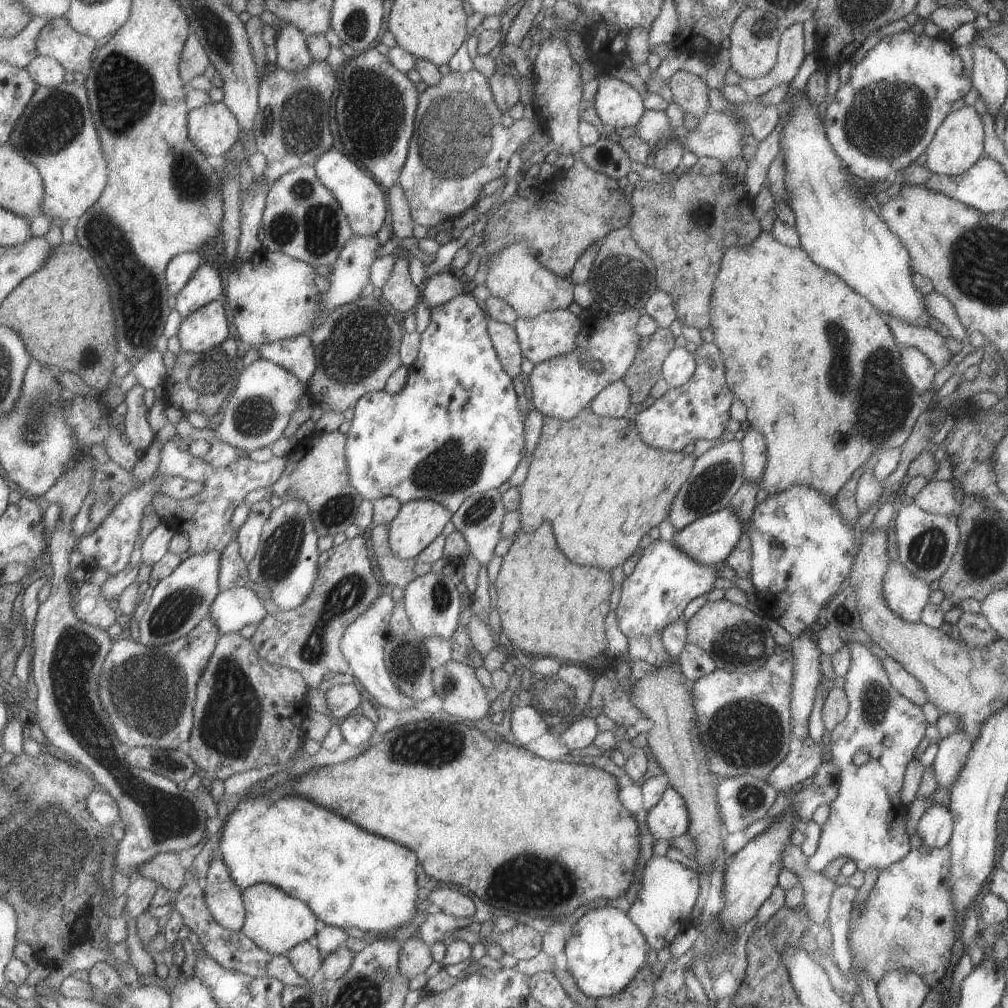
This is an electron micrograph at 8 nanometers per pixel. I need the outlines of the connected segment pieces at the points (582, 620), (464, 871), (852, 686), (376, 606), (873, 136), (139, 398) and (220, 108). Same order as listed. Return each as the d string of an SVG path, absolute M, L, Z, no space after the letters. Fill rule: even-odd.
M546 522L534 534L522 533L503 558L503 566L496 580L495 592L503 620L503 630L515 648L532 655L552 657L561 663L590 664L590 658L606 652L604 618L608 614L612 578L610 570L584 568L574 564L558 546L554 526Z
M426 718L403 726L395 727L383 737L375 740L368 750L362 754L346 759L344 762L328 765L315 766L294 776L295 781L290 786L280 788L278 792L282 796L296 794L302 798L310 798L318 802L324 808L330 808L340 816L353 820L374 834L398 841L400 844L414 849L424 865L426 872L442 882L452 883L469 888L474 894L494 909L501 909L514 916L519 914L532 914L532 916L566 916L580 908L590 904L592 900L610 900L624 896L628 886L633 880L638 856L640 856L640 832L638 822L632 812L628 812L620 798L618 790L621 786L614 776L601 768L580 763L567 763L555 760L546 760L534 752L527 750L521 745L511 743L509 740L498 742L484 730L480 730L468 722L445 721L441 718Z
M850 642L847 645L850 647L851 666L844 676L844 692L848 697L849 711L844 720L830 731L831 740L829 743L832 764L840 772L837 778L838 796L829 804L831 812L828 822L820 826L821 835L817 850L808 857L808 866L813 872L821 872L827 864L840 856L852 859L862 872L872 870L872 868L881 871L884 867L888 868L894 862L902 860L913 849L910 846L906 826L908 807L901 800L902 782L904 782L908 763L916 756L915 752L925 736L928 723L922 712L922 707L910 702L906 696L902 696L892 686L884 666L882 666L882 660L870 648L860 642ZM886 738L892 740L890 746L884 744ZM862 748L868 750L870 761L858 766L858 764L854 764L854 754Z
M390 591L384 592L382 596L372 606L366 614L360 618L346 632L343 640L343 649L350 664L353 665L353 674L356 675L364 685L366 693L376 699L384 707L394 709L398 712L414 708L415 700L410 698L401 688L398 688L394 682L392 673L389 671L387 663L387 646L394 636L392 630L392 620L397 611L397 604L392 598Z
M911 30L886 35L867 52L866 56L856 66L852 67L849 81L842 83L834 98L827 101L824 124L828 140L830 140L832 148L834 148L834 152L840 156L843 164L852 175L860 180L864 180L864 182L882 182L890 174L894 174L894 172L896 173L901 169L903 170L916 161L916 158L930 146L930 142L932 142L942 121L951 113L952 108L950 106L954 104L955 100L964 98L972 90L972 87L972 79L966 76L957 47L950 41L950 38L943 37L940 34L936 37L930 37L924 33L916 35Z
M137 384L127 393L128 413L124 418L124 433L132 446L145 454L156 443L157 434L150 424L150 412L146 404L146 386Z
M225 102L192 109L190 132L194 144L217 161L228 154L242 135L240 119Z

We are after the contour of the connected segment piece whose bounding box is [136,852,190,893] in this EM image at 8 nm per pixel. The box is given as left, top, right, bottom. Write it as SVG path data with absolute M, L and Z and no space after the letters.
M169 852L158 854L150 862L138 868L137 877L146 876L154 878L156 882L164 884L172 892L178 893L186 884L186 879L190 870L184 868L180 853Z

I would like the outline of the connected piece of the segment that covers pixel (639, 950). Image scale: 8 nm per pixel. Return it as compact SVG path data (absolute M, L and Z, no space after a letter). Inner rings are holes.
M592 906L590 912L576 924L569 938L566 952L569 962L566 965L574 974L575 982L589 997L604 998L624 991L638 972L646 967L648 944L642 931L630 920L627 912L616 907Z

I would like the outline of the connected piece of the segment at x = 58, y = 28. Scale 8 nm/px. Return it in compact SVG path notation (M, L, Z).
M58 17L42 30L38 38L40 55L58 58L66 70L84 72L93 68L98 39L78 32L70 17Z

